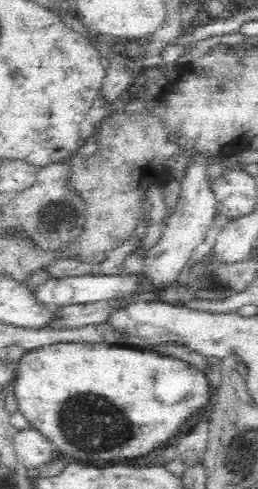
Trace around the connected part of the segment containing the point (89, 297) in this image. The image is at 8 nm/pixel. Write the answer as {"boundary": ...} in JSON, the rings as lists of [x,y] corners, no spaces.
{"boundary":[[[88,274],[63,278],[48,278],[36,289],[30,290],[36,301],[58,309],[70,305],[84,305],[120,297],[133,292],[139,276]]]}

